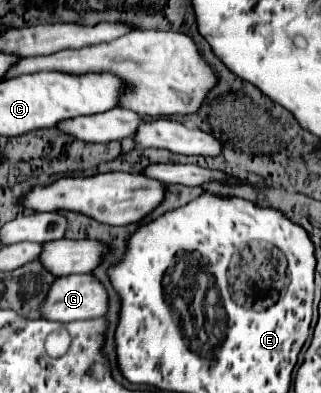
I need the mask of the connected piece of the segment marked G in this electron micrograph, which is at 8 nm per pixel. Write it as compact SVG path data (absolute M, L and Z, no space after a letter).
M71 274L55 278L43 304L41 318L51 322L91 320L107 310L107 292L91 274Z

